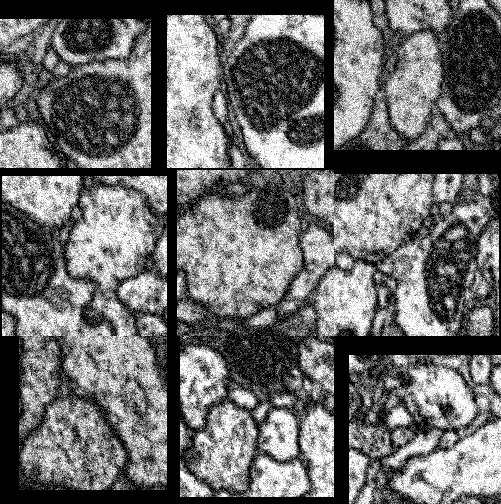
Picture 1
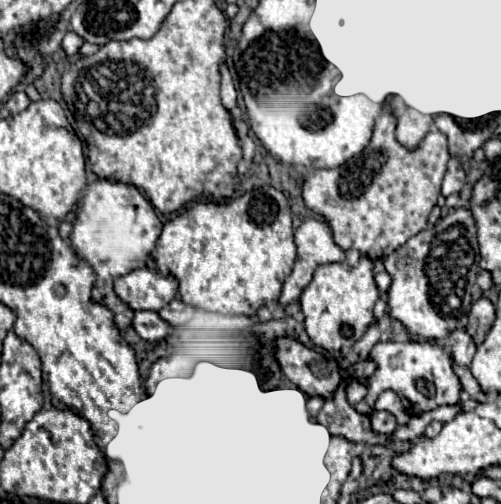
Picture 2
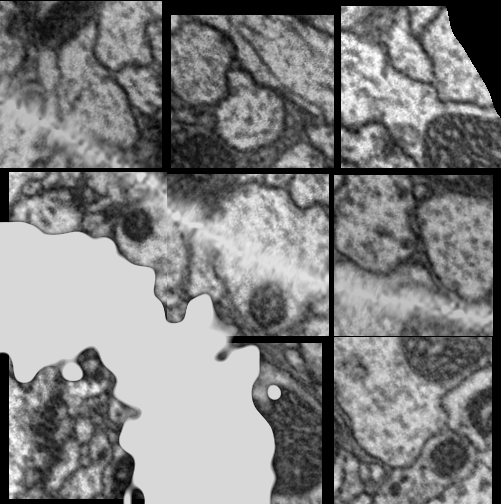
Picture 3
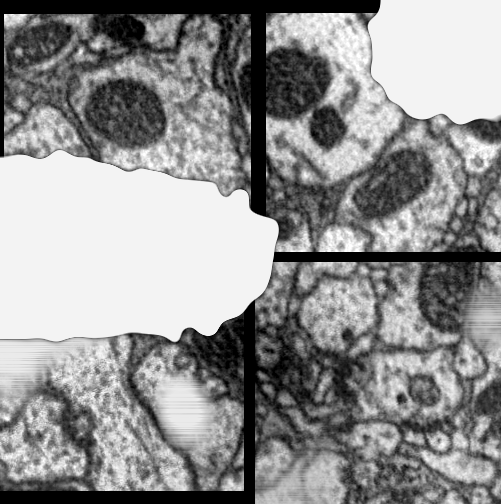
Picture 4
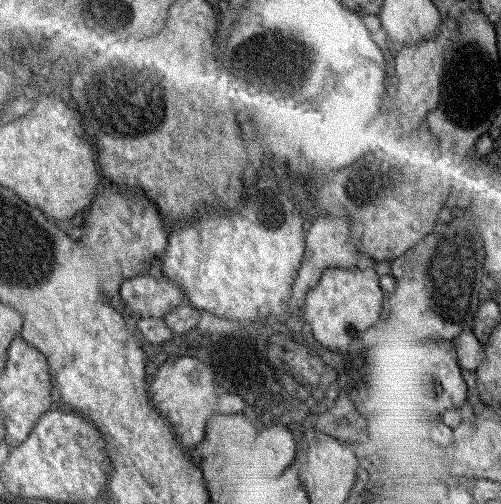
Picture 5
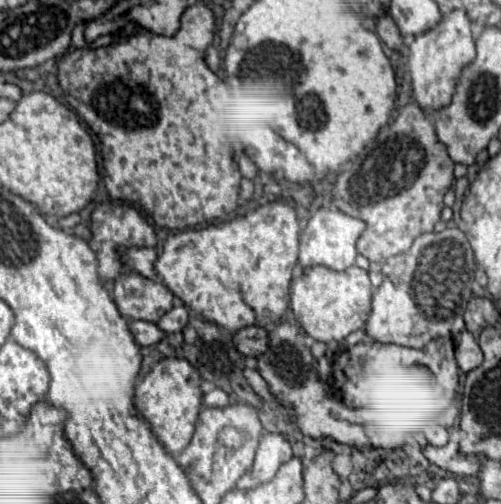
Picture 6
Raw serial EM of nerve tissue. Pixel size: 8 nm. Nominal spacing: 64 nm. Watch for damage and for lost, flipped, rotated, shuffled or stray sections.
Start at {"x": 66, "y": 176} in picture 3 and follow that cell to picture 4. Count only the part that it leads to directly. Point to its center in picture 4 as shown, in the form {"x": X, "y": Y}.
{"x": 388, "y": 438}

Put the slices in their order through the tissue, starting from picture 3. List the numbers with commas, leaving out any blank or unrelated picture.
3, 1, 2, 5, 4, 6

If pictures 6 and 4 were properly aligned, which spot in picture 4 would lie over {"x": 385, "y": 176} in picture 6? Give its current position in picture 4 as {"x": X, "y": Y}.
{"x": 400, "y": 188}

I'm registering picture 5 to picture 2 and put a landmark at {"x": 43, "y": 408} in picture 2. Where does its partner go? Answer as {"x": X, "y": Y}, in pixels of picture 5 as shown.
{"x": 50, "y": 411}

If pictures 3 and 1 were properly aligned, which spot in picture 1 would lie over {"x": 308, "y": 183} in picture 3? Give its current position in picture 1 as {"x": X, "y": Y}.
{"x": 158, "y": 293}

